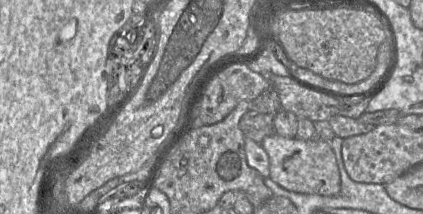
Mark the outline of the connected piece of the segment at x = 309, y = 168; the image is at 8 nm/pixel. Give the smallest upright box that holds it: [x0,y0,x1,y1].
[261,133,341,196]

